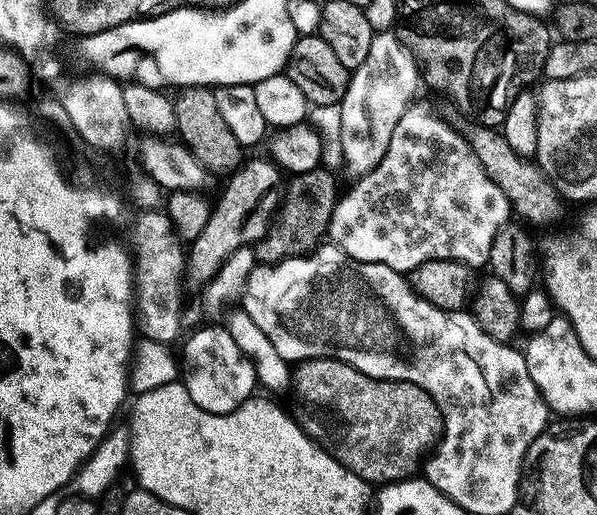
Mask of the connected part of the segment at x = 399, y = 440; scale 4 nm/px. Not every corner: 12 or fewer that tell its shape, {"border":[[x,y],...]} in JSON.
{"border":[[336,357],[298,362],[289,412],[379,487],[414,478],[439,405]]}

